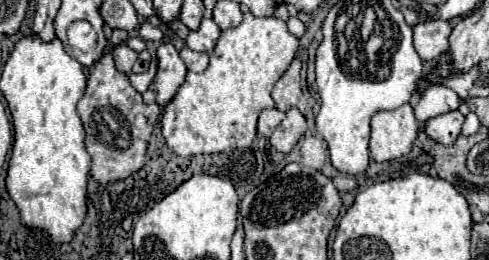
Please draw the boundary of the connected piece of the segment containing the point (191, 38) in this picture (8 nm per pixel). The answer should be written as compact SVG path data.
M204 18L198 30L188 32L186 46L196 52L212 52L218 42L218 36L220 36L220 28L210 18Z

